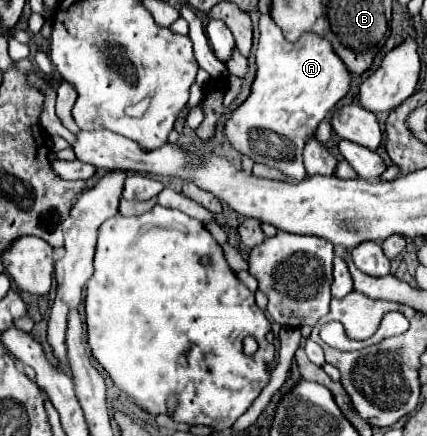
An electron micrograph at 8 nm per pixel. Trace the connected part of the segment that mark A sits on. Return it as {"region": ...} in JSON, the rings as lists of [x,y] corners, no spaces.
{"region":[[[261,16],[259,32],[261,36],[259,36],[259,48],[257,48],[257,76],[251,86],[249,98],[225,122],[225,136],[235,146],[237,152],[253,158],[255,162],[281,170],[287,178],[303,180],[307,176],[303,168],[303,156],[301,156],[303,146],[307,138],[315,134],[317,124],[349,92],[353,74],[347,70],[343,60],[335,54],[331,42],[327,42],[317,34],[303,34],[297,42],[289,42],[271,16]]]}

